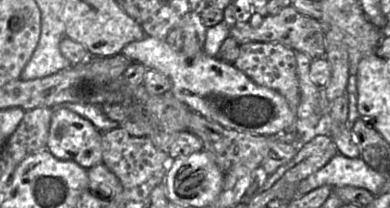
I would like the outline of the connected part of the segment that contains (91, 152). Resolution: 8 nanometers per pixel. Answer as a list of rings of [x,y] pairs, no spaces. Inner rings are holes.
[[[67,108],[52,109],[46,149],[55,158],[73,161],[85,169],[102,164],[102,132]]]

